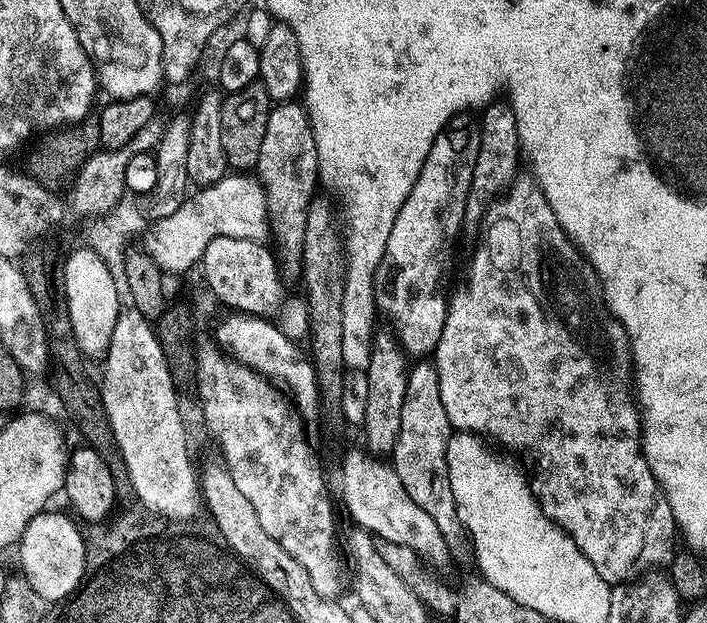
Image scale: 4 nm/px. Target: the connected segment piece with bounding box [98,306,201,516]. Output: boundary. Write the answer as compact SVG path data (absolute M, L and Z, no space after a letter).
M125 307L118 322L114 322L114 334L110 334L110 346L102 363L104 381L101 379L98 384L100 397L110 418L118 450L126 462L126 470L140 499L147 505L172 515L180 516L192 512L194 496L201 491L197 471L193 465L185 463L184 438L189 434L189 429L184 426L184 420L180 417L182 400L176 395L176 387L170 378L170 370L166 366L166 358L162 354L155 327L142 314L138 314L136 308Z

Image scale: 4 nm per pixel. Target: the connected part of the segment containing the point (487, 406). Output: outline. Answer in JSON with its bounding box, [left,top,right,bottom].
[434,179,678,586]

